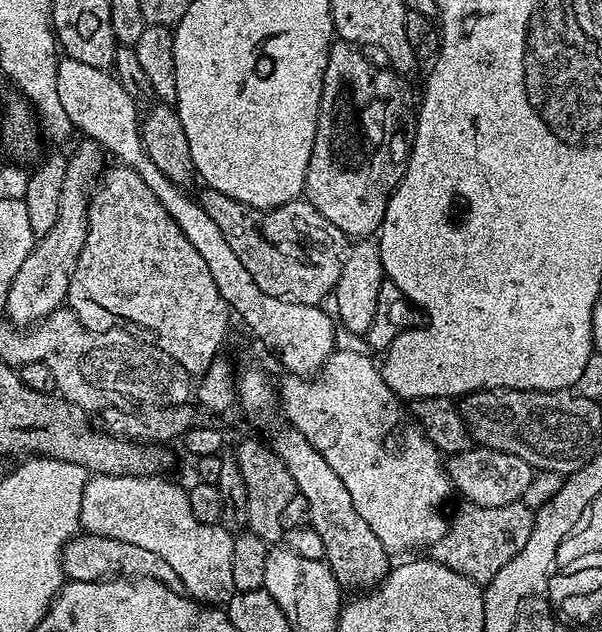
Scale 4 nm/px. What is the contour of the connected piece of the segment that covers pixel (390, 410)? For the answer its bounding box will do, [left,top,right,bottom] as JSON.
[278,348,453,556]

